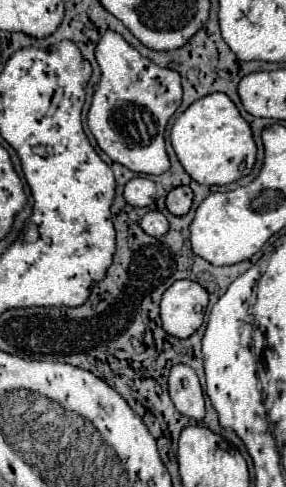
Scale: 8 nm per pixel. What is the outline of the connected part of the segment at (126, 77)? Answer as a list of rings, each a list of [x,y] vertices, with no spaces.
[[[107,31],[95,51],[101,67],[101,81],[87,113],[87,125],[99,147],[117,163],[135,173],[161,175],[171,163],[165,151],[165,127],[181,105],[181,79],[177,71],[167,71],[139,55],[121,35]]]

